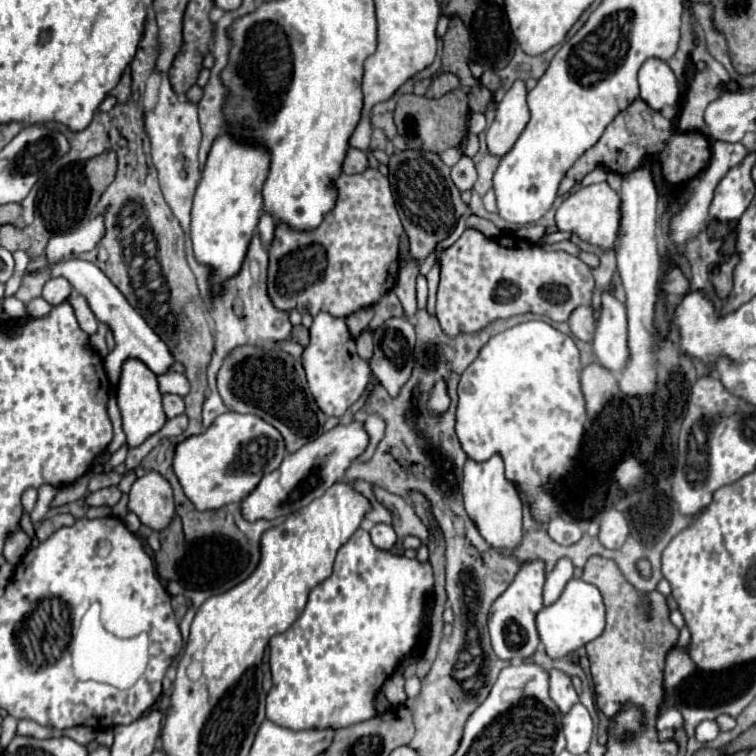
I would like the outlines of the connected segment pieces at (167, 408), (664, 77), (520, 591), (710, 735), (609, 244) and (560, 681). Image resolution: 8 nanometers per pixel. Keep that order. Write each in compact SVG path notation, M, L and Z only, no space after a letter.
M164 394L162 396L162 404L164 404L164 412L166 412L166 418L174 418L178 414L184 412L184 398L182 396L176 396L176 394Z
M646 60L638 72L640 98L656 112L678 102L678 82L674 72L662 60Z
M528 562L520 568L518 576L510 584L510 588L492 604L490 614L488 614L488 630L492 638L492 648L494 654L500 660L508 662L524 662L534 656L540 638L536 632L536 614L542 608L542 586L544 586L544 564L538 562Z
M704 720L704 722L700 722L698 726L696 726L696 730L694 730L696 734L696 740L698 742L712 742L718 734L720 734L720 726L718 726L718 722L716 720Z
M608 182L580 188L574 194L570 194L556 210L556 226L558 230L578 234L580 240L592 246L598 246L602 250L614 250L618 244L618 228L620 228L620 218L622 218L620 204L622 202L620 202L618 192L614 192L608 186Z
M550 670L550 698L558 704L562 714L566 714L578 702L572 680L562 670Z

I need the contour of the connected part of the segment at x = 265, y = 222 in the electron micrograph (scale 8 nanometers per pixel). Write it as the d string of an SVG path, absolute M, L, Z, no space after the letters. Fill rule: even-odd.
M264 212L262 218L260 218L260 224L258 224L258 232L260 232L260 236L262 236L262 242L264 242L264 248L266 248L266 250L270 248L274 226L276 226L276 220L272 218L272 214Z

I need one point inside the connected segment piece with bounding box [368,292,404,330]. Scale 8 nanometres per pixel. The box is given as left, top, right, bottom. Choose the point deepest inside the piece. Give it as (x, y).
(389, 306)

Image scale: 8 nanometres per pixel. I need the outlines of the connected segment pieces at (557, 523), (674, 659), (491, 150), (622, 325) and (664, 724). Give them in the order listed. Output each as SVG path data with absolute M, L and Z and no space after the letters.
M554 518L550 520L548 524L548 536L558 542L558 544L564 544L564 546L570 546L574 542L578 542L582 538L582 530L578 528L576 522L568 522L564 518Z
M672 648L666 656L666 668L664 668L664 688L674 688L678 686L690 672L694 672L696 666L688 658L686 650Z
M516 80L514 86L506 92L502 102L498 104L496 118L492 126L486 130L486 146L488 154L502 158L516 144L518 136L524 132L530 120L530 112L526 106L526 88L524 82Z
M602 292L600 320L594 332L596 360L614 374L620 374L628 356L626 332L626 306L612 292Z
M670 708L666 714L658 716L656 730L664 730L664 728L672 728L672 730L684 728L684 718L682 718L682 714L676 708Z

